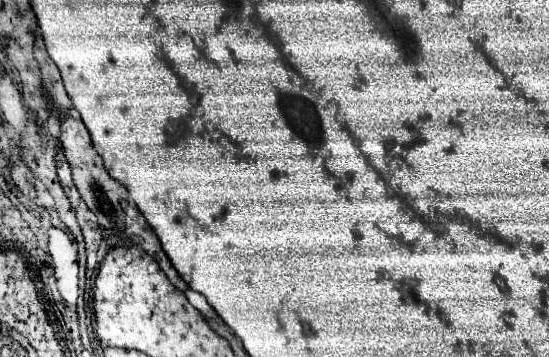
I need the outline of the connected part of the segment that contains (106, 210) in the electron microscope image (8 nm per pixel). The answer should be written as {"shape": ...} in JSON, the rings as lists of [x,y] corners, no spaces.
{"shape":[[[62,117],[60,119],[60,137],[58,137],[58,141],[60,141],[60,149],[64,151],[66,161],[70,165],[72,181],[74,181],[78,193],[82,195],[82,199],[86,201],[86,205],[90,207],[90,211],[98,217],[98,223],[102,227],[124,229],[124,211],[120,207],[120,195],[122,195],[124,189],[104,169],[104,163],[102,163],[100,155],[94,151],[92,143],[90,143],[90,135],[88,135],[88,129],[84,127],[84,123],[80,119],[74,119],[74,117]]]}

